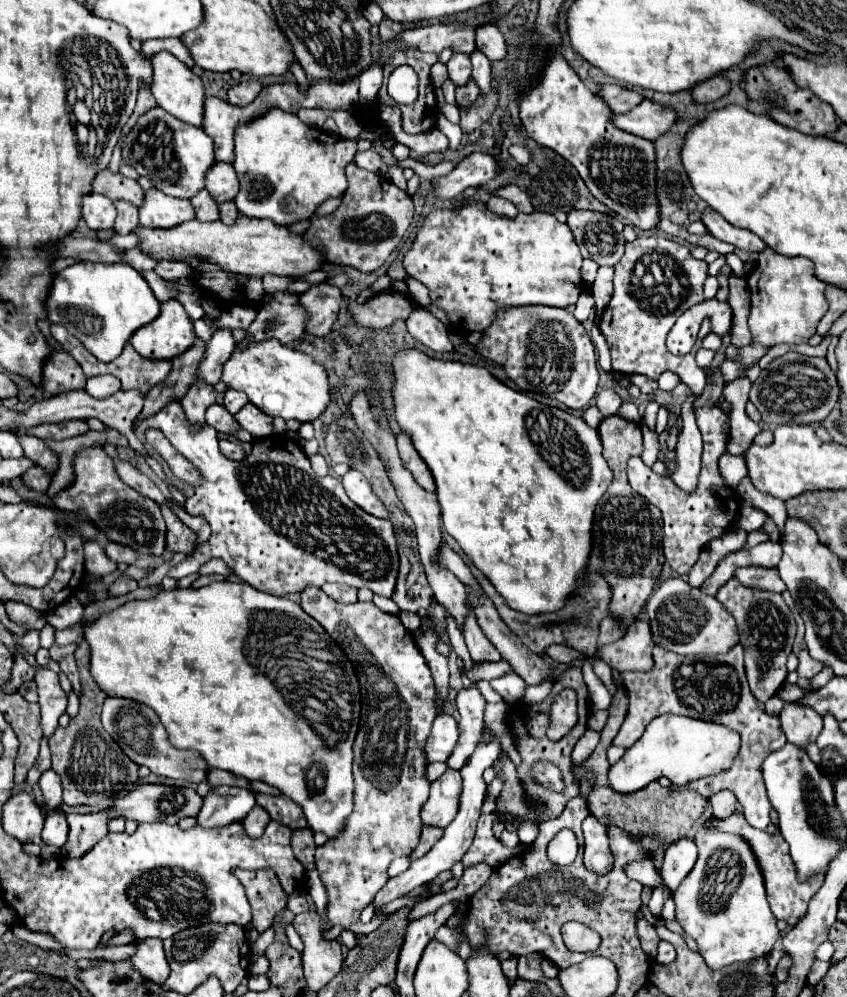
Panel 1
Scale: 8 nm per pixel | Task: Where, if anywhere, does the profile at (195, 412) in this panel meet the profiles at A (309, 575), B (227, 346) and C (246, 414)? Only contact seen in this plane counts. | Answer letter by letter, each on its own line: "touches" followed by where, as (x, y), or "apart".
A: touches (187, 419)
B: touches (206, 383)
C: apart

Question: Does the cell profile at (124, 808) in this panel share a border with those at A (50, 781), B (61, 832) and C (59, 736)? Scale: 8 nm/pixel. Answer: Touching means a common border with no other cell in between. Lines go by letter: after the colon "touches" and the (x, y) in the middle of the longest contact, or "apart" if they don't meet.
A: apart
B: apart
C: touches (123, 795)

